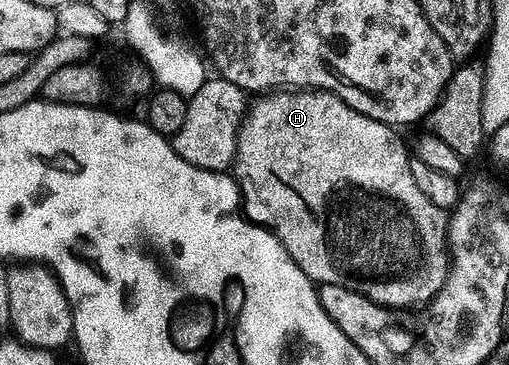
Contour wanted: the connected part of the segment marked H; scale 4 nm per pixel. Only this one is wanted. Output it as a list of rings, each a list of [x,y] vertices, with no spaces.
[[[272,91],[257,101],[260,102],[257,105],[255,102],[249,108],[248,116],[240,127],[234,166],[234,180],[240,187],[242,198],[242,213],[253,225],[261,230],[269,229],[283,242],[287,242],[288,237],[298,231],[315,232],[318,227],[316,217],[324,216],[331,194],[346,183],[357,183],[367,194],[380,189],[382,193],[404,201],[409,213],[416,219],[416,224],[420,225],[423,237],[428,237],[432,245],[440,245],[440,237],[448,237],[450,213],[430,203],[425,192],[418,187],[409,146],[404,146],[396,138],[397,130],[393,126],[383,125],[354,111],[354,107],[342,103],[342,99],[332,93]]]

